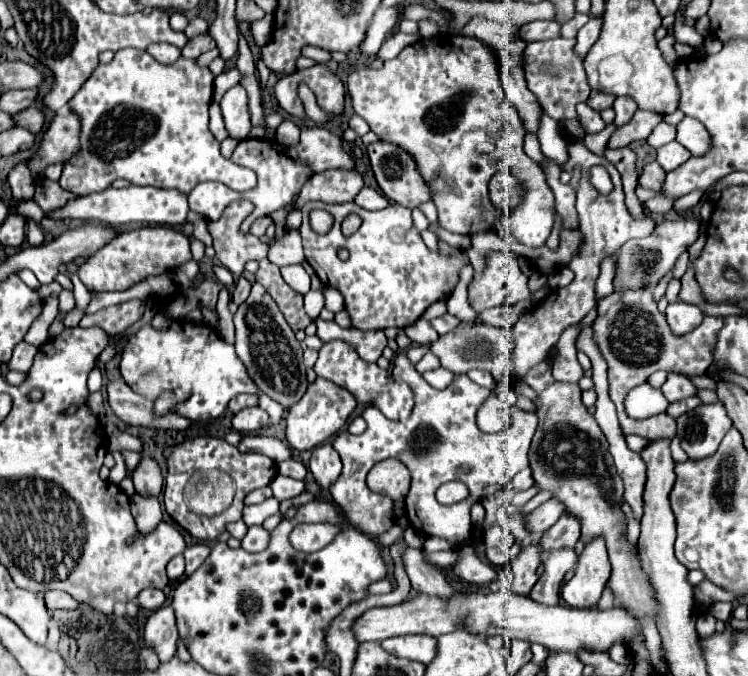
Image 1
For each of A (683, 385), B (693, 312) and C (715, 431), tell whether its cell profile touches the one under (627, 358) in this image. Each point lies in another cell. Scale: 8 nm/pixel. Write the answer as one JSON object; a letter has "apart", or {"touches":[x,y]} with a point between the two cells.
{"A":{"touches":[677,373]},"B":{"touches":[684,333]},"C":{"touches":[676,426]}}

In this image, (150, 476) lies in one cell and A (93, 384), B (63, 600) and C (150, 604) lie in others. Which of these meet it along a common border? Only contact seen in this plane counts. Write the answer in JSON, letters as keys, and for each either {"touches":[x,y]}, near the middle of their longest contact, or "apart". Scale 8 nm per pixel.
{"A":"apart","B":"apart","C":"apart"}

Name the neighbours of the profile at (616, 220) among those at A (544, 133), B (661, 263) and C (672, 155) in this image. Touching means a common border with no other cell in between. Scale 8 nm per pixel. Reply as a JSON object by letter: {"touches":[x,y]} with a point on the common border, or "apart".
{"A":{"touches":[567,153]},"B":{"touches":[636,238]},"C":"apart"}

